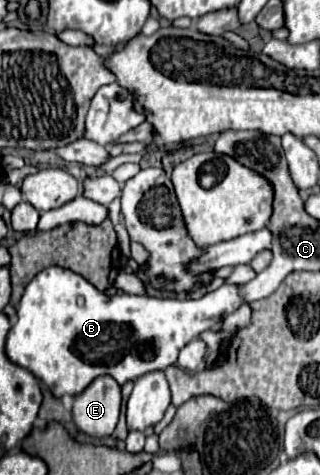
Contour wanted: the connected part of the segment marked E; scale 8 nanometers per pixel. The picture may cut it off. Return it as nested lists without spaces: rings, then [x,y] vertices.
[[[100,375],[74,397],[74,423],[80,431],[94,437],[112,435],[120,417],[120,403],[118,381],[110,375]]]

